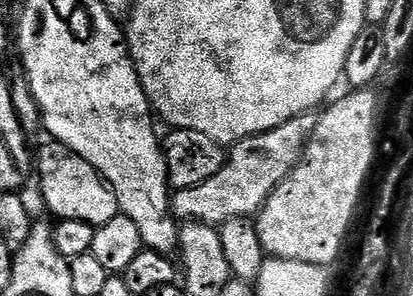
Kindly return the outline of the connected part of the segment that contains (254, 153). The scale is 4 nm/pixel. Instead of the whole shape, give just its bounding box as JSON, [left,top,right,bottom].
[171,111,318,227]

